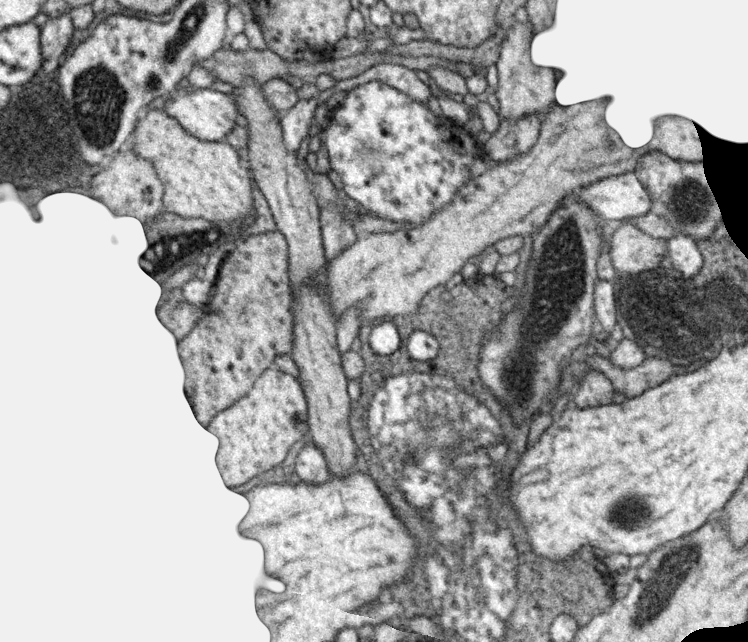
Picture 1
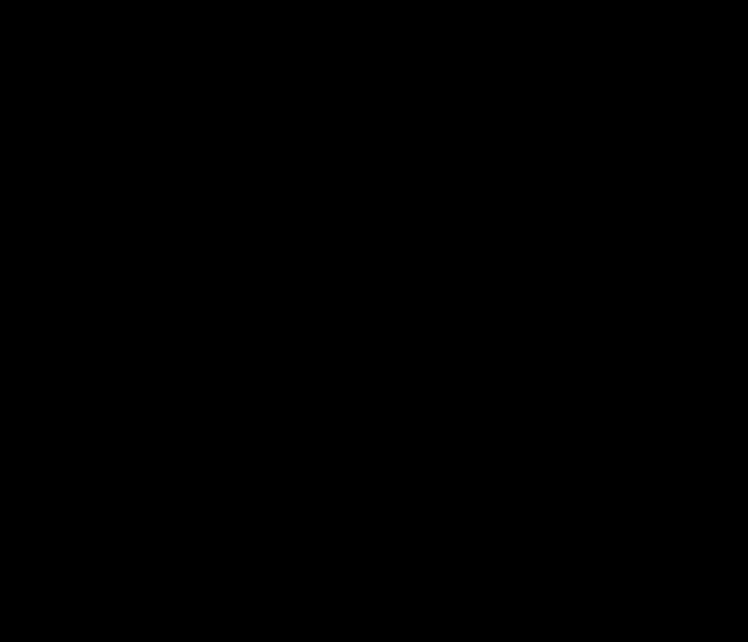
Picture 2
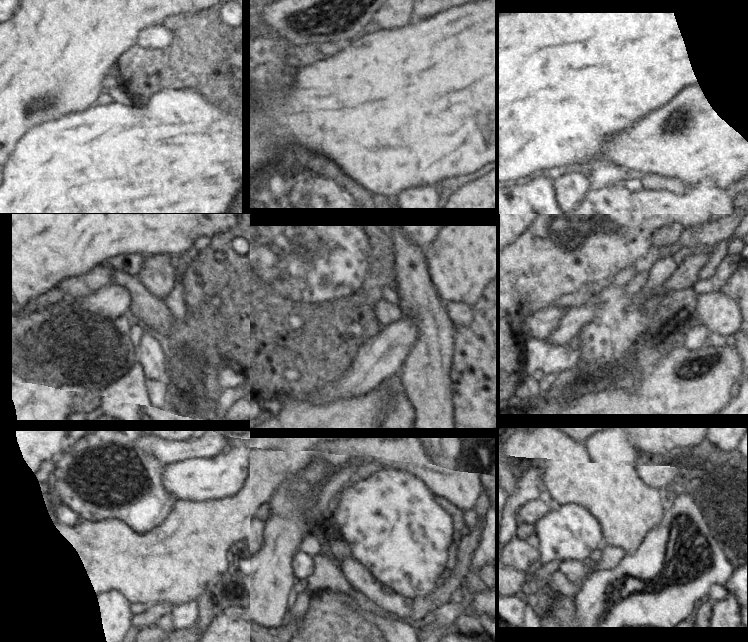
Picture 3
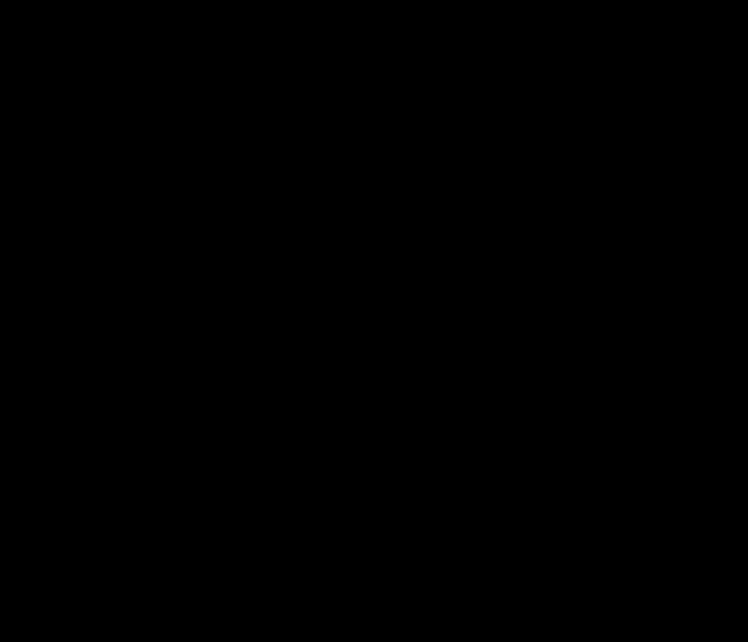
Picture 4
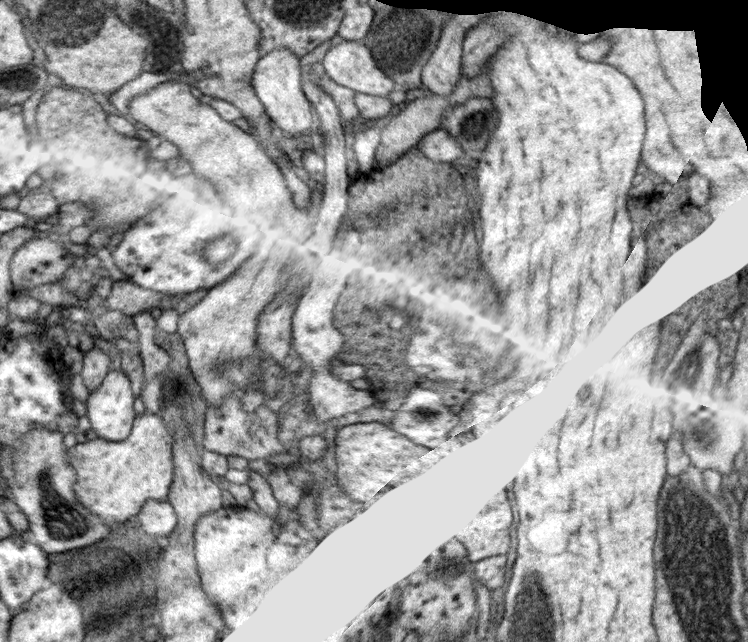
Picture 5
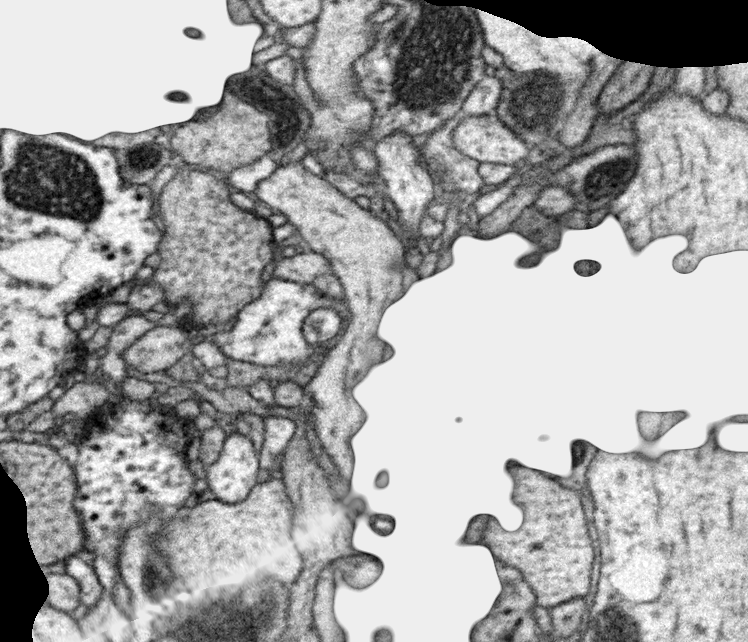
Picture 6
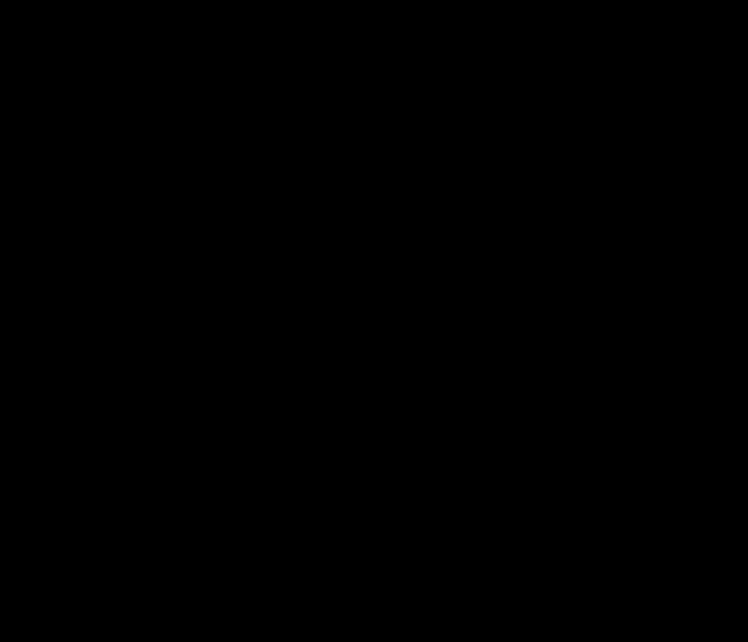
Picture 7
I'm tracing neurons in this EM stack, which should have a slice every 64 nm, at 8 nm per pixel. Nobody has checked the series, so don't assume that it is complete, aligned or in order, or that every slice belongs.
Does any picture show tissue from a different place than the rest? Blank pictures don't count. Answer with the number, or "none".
none

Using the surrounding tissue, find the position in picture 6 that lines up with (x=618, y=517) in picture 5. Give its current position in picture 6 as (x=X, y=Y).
(x=713, y=558)

